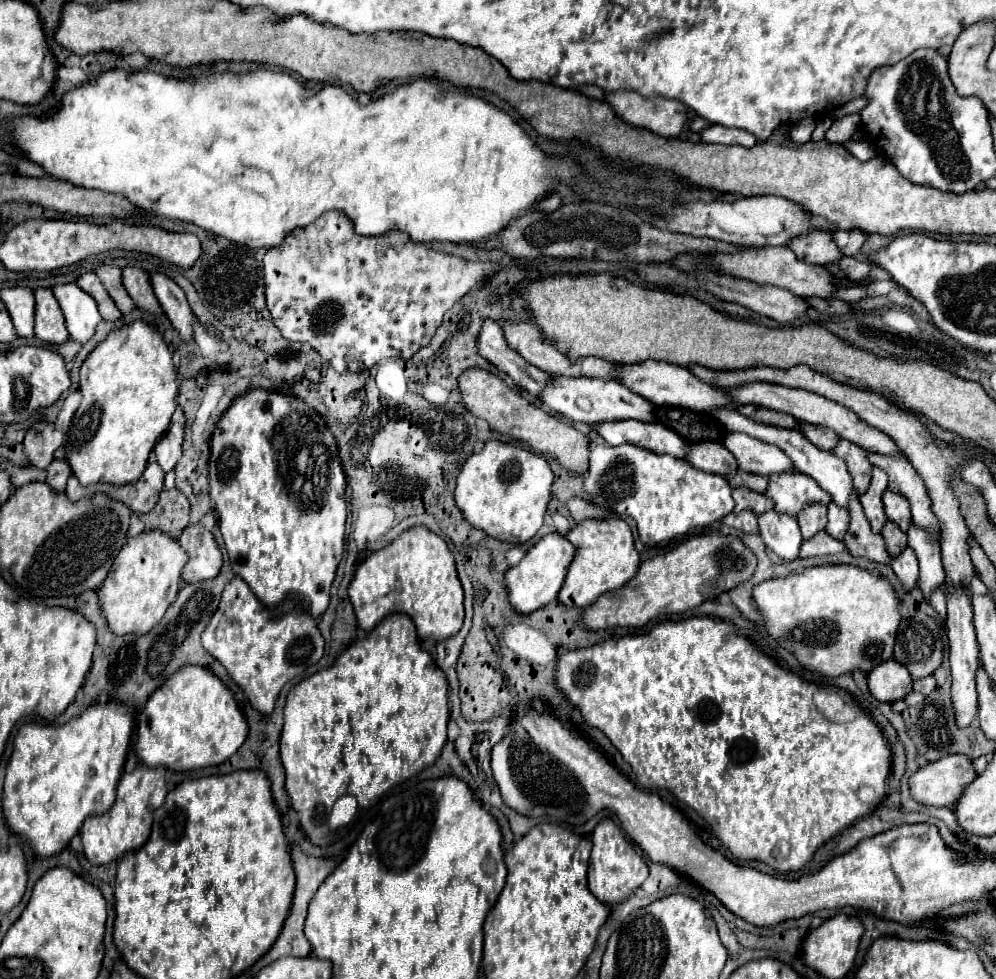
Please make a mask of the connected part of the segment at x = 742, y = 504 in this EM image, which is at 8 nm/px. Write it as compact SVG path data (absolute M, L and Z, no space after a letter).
M738 487L732 491L732 497L736 501L736 507L734 507L734 513L740 513L744 509L750 509L754 511L756 515L764 513L764 511L770 511L774 507L774 503L762 495L762 493L756 493L756 491L750 491L746 487Z

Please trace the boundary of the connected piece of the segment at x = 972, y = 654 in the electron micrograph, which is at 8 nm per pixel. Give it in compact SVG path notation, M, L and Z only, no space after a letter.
M948 581L942 583L942 591L946 595L946 631L948 631L948 643L950 643L950 667L952 667L952 703L956 709L956 723L960 727L968 727L978 709L976 709L976 667L978 667L978 641L972 625L972 605L970 605L970 587L966 585L948 585Z

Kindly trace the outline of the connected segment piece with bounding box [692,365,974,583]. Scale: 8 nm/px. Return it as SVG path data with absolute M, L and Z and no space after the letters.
M692 365L692 373L696 373L696 377L700 377L700 381L708 381L708 385L720 385L722 389L730 389L730 387L738 387L738 385L746 385L746 383L756 383L756 381L784 385L784 387L792 387L792 389L808 389L810 393L828 397L828 399L836 401L838 405L844 405L846 409L852 409L866 425L872 425L874 429L882 429L882 433L888 433L888 437L892 437L892 441L896 441L896 445L900 445L900 451L904 453L908 463L916 469L916 473L924 481L924 487L928 489L928 497L932 501L932 513L936 513L936 519L940 521L942 565L948 573L946 575L948 581L950 583L958 583L958 581L968 583L972 579L974 567L972 567L972 559L968 557L968 537L970 537L970 533L968 533L968 525L966 525L966 521L960 513L960 505L956 505L956 495L952 493L952 481L948 481L948 473L952 473L952 469L958 465L960 457L950 447L932 439L914 417L898 411L894 405L890 405L884 397L880 397L876 393L868 393L868 391L854 389L850 385L836 383L830 377L814 373L806 365L788 369L788 371L768 369L768 367L752 367L752 369L740 369L740 371L714 371L714 369Z

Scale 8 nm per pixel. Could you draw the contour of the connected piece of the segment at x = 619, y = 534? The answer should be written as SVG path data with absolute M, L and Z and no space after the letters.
M588 519L580 525L574 525L574 529L568 531L566 539L576 547L576 557L568 569L564 587L558 595L558 601L566 607L586 609L594 605L600 595L616 591L628 581L632 581L640 569L640 555L634 547L632 529L620 519Z

